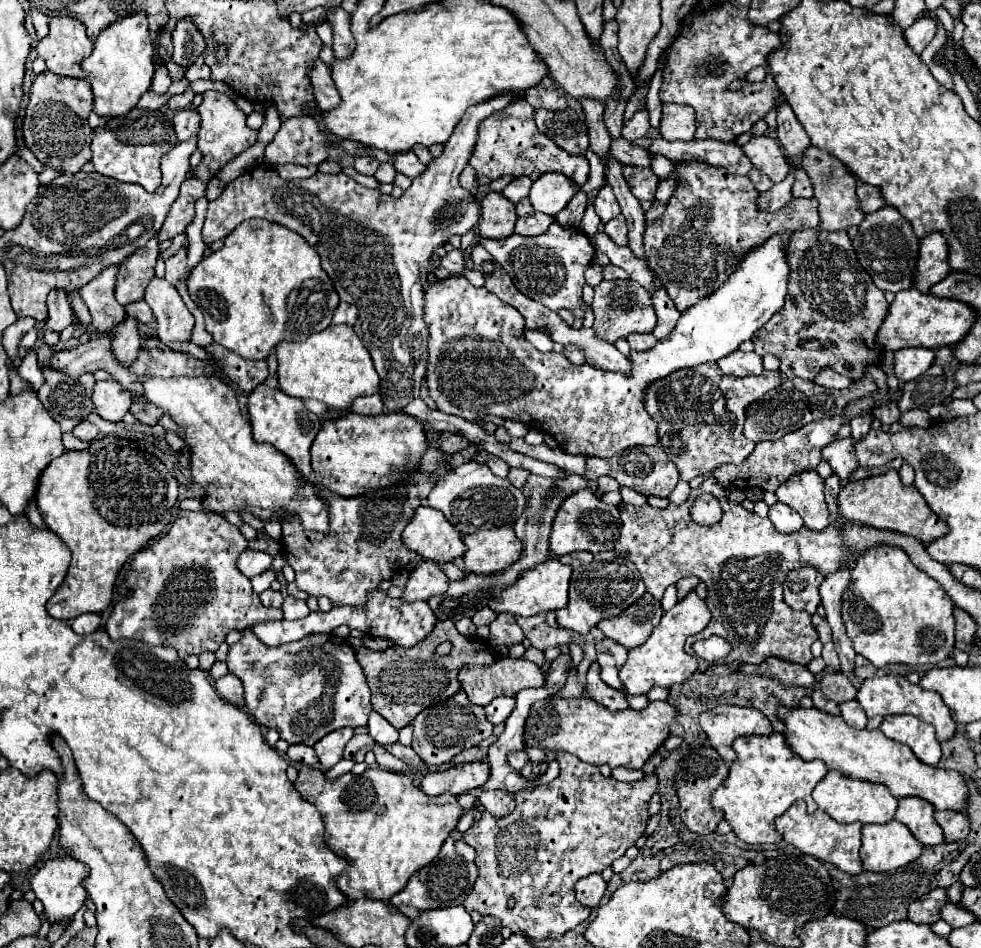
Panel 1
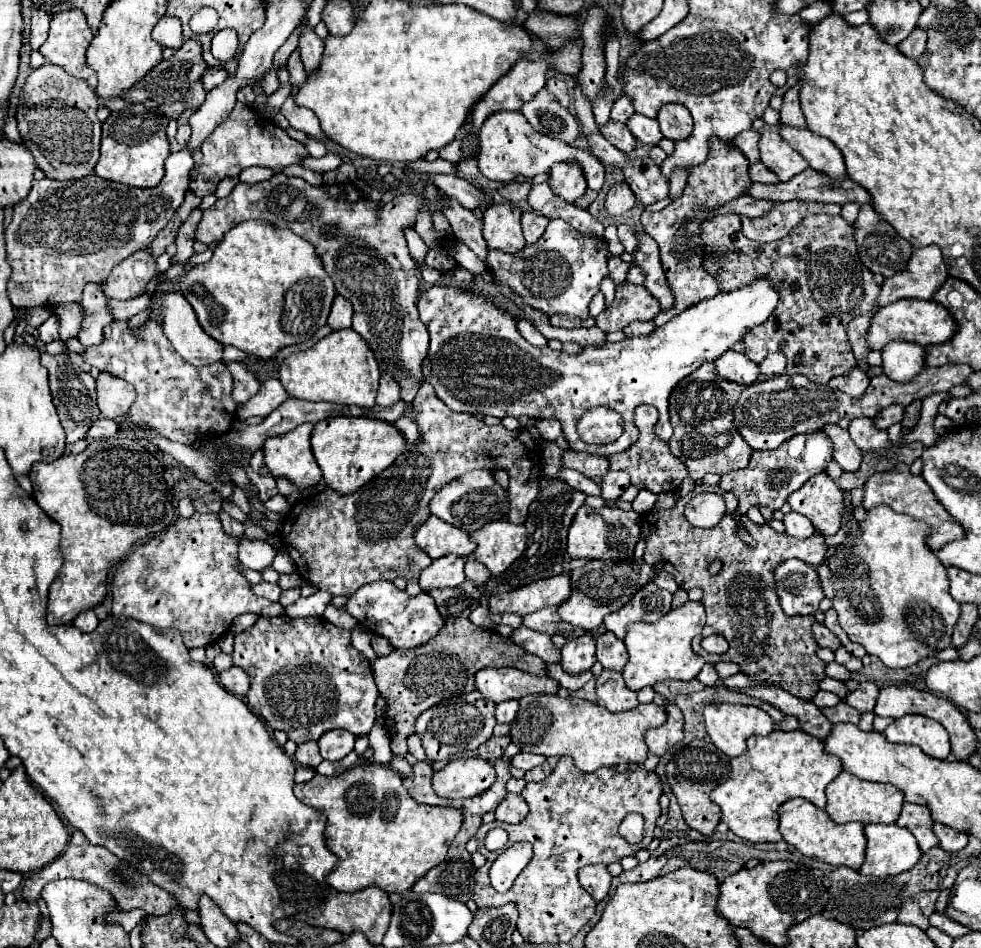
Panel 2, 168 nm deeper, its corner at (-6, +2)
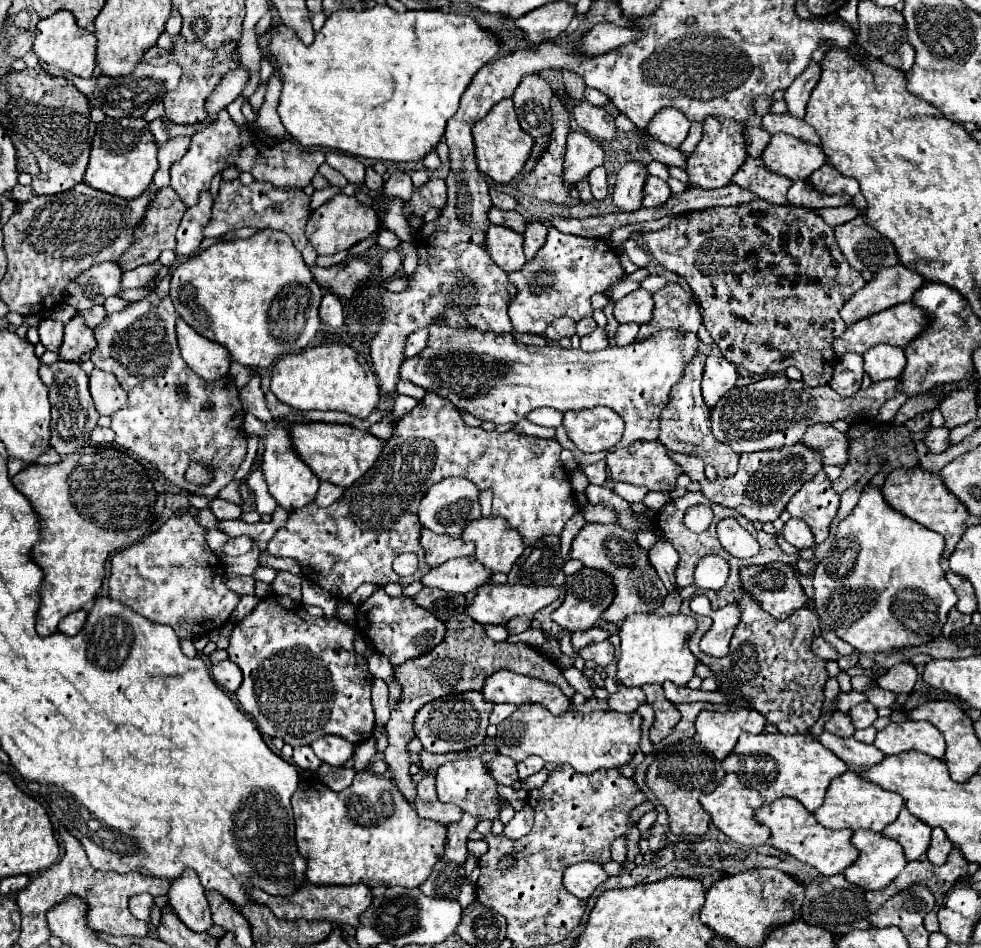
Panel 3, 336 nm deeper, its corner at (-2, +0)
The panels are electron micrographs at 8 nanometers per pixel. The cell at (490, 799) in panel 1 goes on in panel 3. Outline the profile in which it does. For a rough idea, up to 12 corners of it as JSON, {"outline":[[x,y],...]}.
{"outline":[[525,806],[505,824],[503,834],[523,838],[533,826],[533,808]]}

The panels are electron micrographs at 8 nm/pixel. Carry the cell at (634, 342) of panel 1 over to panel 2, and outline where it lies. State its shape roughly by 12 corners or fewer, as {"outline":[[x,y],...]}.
{"outline":[[635,322],[627,332],[631,336],[649,336],[655,330],[653,322]]}

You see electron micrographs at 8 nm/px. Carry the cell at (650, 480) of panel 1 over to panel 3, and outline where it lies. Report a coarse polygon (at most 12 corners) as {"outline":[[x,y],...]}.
{"outline":[[661,442],[607,454],[615,482],[671,492],[681,468]]}

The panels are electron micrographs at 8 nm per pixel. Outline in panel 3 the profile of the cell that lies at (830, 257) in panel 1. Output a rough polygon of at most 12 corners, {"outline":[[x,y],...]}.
{"outline":[[805,208],[641,232],[729,362],[831,382],[865,280]]}

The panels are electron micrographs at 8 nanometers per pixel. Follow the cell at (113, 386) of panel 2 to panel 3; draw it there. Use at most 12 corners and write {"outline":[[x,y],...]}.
{"outline":[[109,372],[89,374],[99,414],[111,416],[127,404],[125,390]]}

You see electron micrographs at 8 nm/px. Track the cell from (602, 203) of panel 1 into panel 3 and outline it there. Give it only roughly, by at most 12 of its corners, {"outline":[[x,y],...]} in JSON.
{"outline":[[641,162],[617,172],[613,204],[623,212],[641,208],[649,172]]}

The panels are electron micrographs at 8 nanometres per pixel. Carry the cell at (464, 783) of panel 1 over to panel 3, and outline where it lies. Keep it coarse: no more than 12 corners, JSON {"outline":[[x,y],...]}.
{"outline":[[479,758],[437,770],[437,796],[481,820],[497,820],[501,796]]}

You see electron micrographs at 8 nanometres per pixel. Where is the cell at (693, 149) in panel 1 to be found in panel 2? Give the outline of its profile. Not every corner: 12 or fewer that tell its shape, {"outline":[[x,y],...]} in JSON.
{"outline":[[753,130],[731,140],[749,162],[759,162],[759,132]]}

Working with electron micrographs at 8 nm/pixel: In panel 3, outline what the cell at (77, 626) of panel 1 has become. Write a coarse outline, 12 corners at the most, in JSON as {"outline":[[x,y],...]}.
{"outline":[[87,612],[69,614],[59,622],[59,632],[67,636],[79,634]]}

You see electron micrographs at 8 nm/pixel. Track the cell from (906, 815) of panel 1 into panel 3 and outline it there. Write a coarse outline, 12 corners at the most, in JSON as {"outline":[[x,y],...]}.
{"outline":[[907,808],[881,834],[903,846],[905,858],[927,852],[931,828]]}

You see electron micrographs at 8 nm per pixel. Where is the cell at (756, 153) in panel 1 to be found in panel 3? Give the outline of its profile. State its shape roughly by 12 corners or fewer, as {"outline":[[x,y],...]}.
{"outline":[[775,134],[761,158],[791,180],[827,162],[819,146]]}

